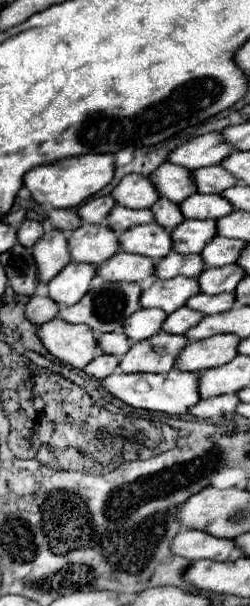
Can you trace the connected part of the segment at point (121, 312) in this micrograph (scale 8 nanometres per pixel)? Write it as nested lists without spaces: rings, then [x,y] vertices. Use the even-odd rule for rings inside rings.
[[[111,282],[111,284],[101,286],[99,290],[89,290],[77,304],[63,308],[59,312],[59,316],[71,324],[87,324],[95,334],[119,332],[119,330],[123,330],[123,320],[127,320],[127,316],[131,316],[133,312],[137,312],[141,308],[139,296],[141,296],[139,284]]]

